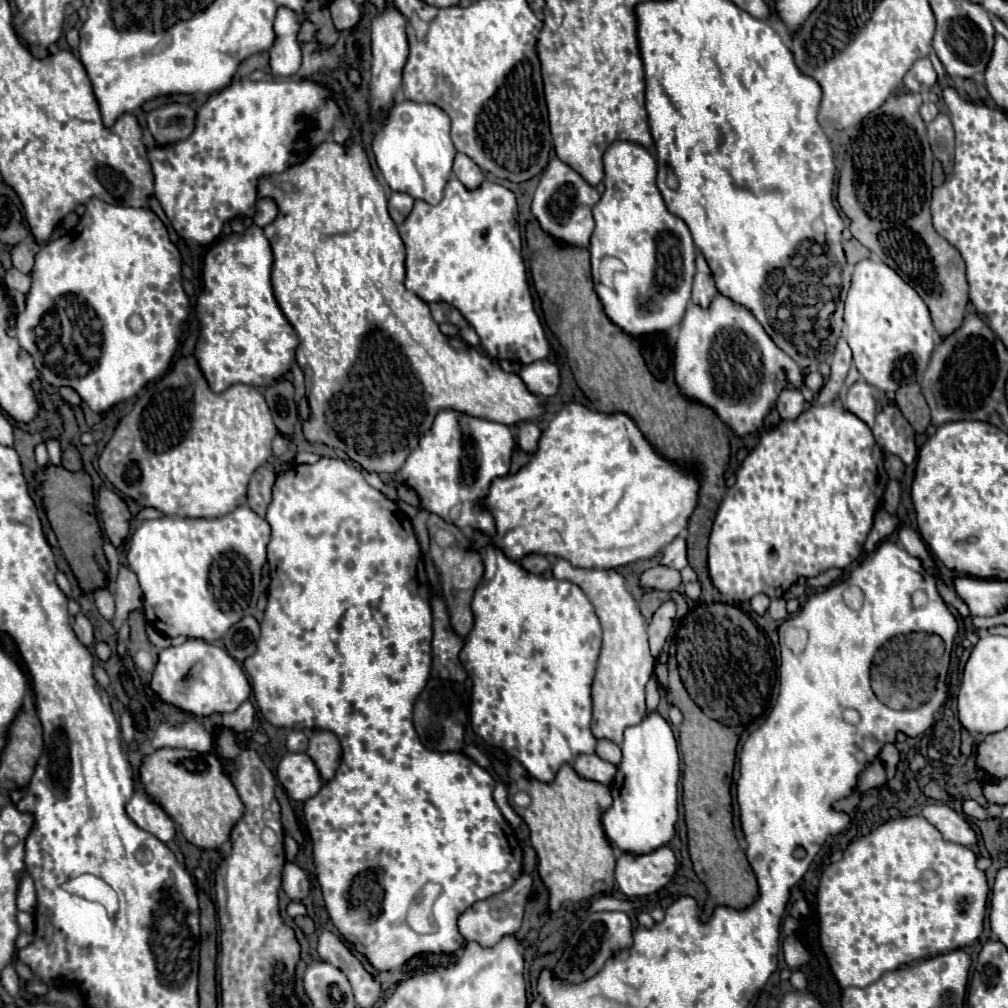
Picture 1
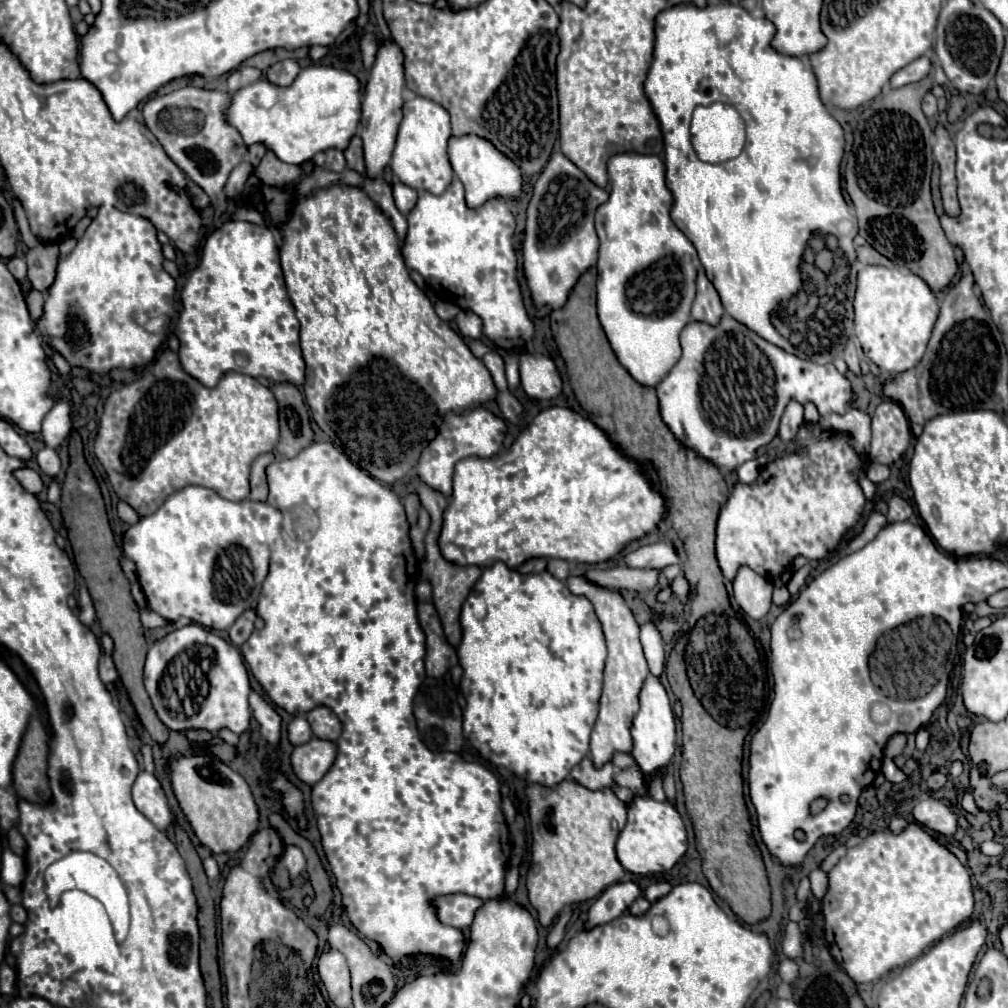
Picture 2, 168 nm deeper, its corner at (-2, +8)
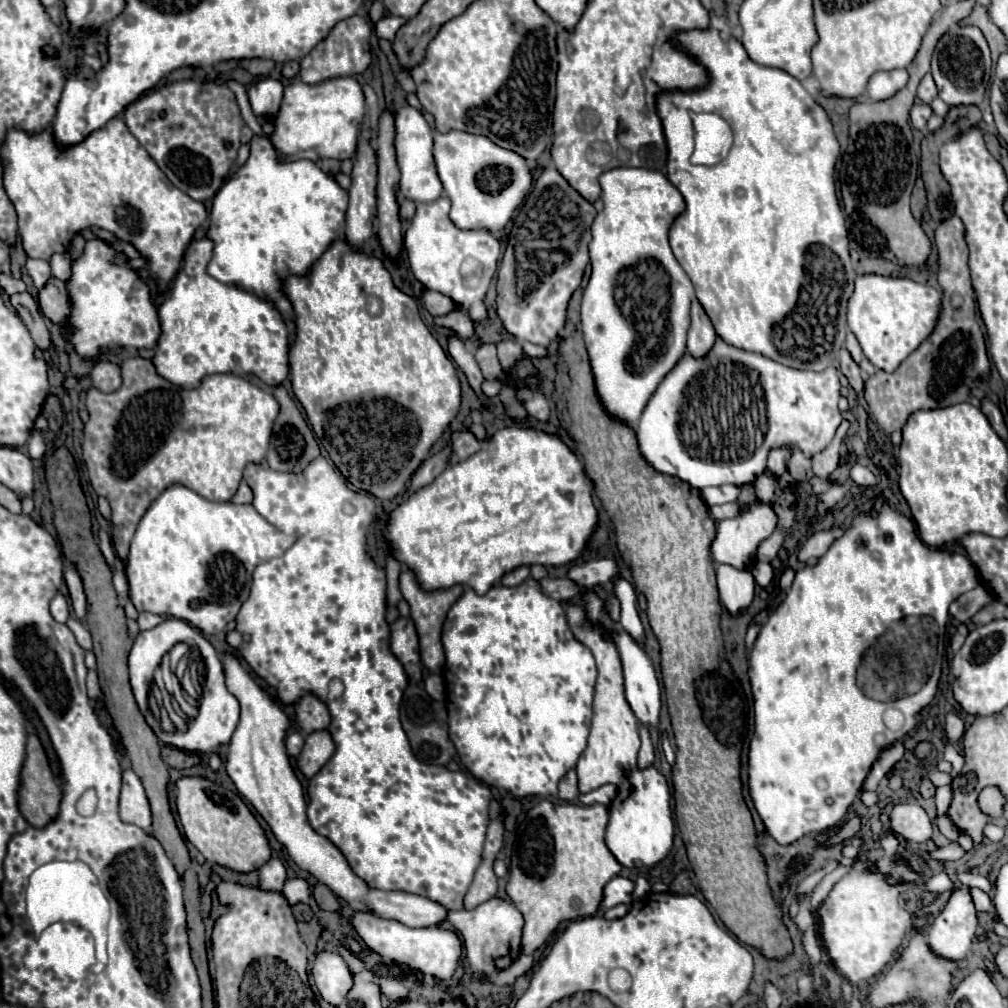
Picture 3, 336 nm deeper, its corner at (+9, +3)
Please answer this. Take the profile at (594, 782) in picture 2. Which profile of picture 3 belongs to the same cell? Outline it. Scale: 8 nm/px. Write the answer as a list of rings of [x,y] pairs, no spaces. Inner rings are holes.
[[[569,770],[567,776],[559,782],[559,798],[561,800],[573,800],[579,796],[579,786],[577,786],[577,774],[575,770]]]

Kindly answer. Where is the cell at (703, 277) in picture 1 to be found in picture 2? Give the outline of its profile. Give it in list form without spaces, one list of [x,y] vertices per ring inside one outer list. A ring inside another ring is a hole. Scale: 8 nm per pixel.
[[[700,271],[698,273],[698,293],[692,305],[692,317],[694,321],[702,321],[702,323],[718,323],[722,315],[724,315],[724,307],[722,307],[718,293],[714,285],[708,281],[706,273]]]

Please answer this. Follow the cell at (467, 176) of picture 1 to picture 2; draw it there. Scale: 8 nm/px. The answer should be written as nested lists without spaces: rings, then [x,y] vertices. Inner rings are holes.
[[[462,135],[452,137],[448,141],[448,157],[450,165],[456,173],[456,177],[462,181],[466,189],[466,205],[470,209],[482,207],[482,203],[502,197],[502,199],[518,199],[522,193],[522,171],[512,161],[506,159],[488,139],[482,139],[478,135]]]

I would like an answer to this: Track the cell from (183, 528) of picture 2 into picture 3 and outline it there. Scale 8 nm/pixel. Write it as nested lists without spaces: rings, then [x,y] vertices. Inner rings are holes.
[[[171,486],[167,488],[145,512],[145,516],[141,518],[137,532],[131,540],[131,548],[129,548],[129,556],[125,562],[125,574],[129,580],[129,596],[133,606],[137,608],[137,612],[151,612],[151,614],[159,614],[165,618],[177,618],[177,620],[185,620],[189,624],[193,624],[195,628],[199,628],[203,634],[219,634],[227,628],[227,624],[237,616],[239,608],[243,606],[243,600],[247,600],[249,592],[251,592],[251,574],[255,570],[255,566],[259,564],[259,556],[257,556],[257,546],[259,544],[279,544],[281,536],[277,532],[277,528],[273,528],[267,520],[263,520],[263,516],[259,516],[259,512],[255,512],[253,504],[229,504],[229,502],[211,502],[203,496],[199,496],[197,492],[185,488],[185,486]]]

